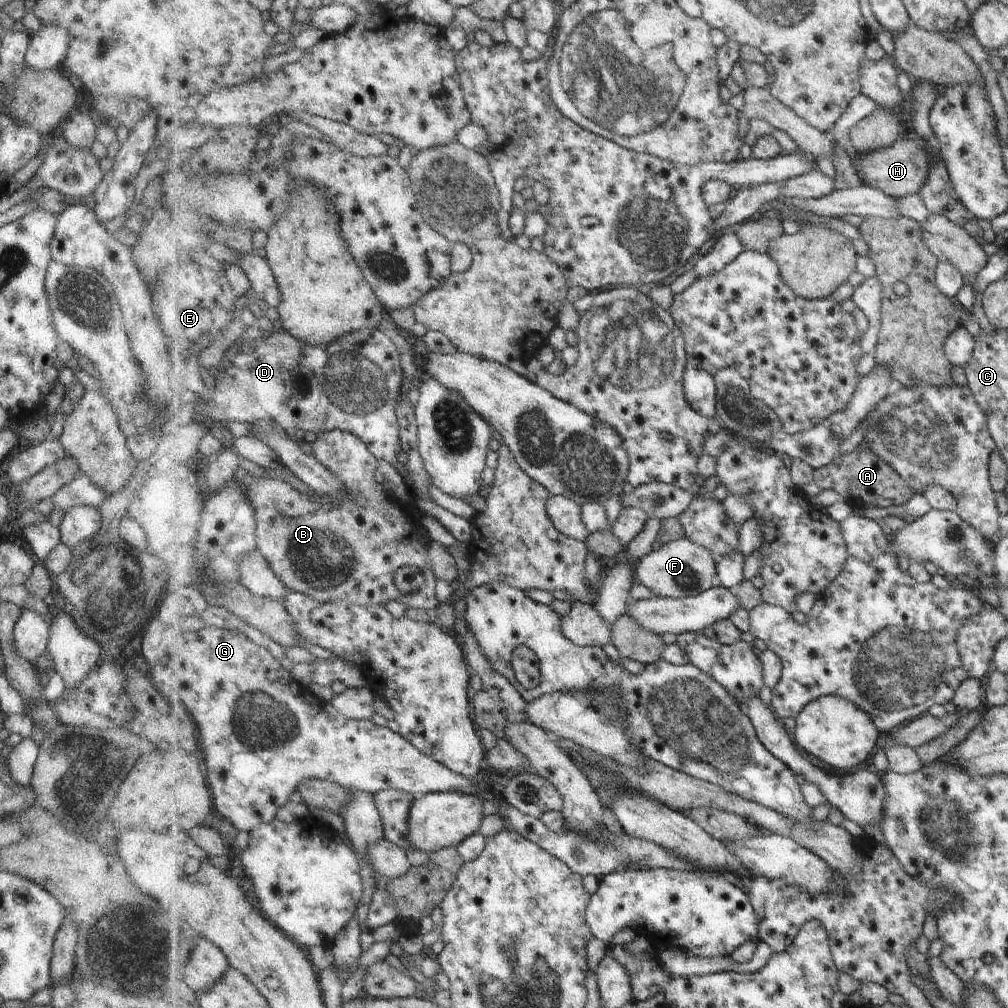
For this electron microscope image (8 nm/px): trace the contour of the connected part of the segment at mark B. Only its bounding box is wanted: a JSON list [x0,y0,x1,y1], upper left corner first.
[236,429,439,608]

